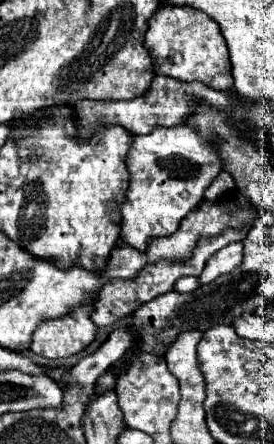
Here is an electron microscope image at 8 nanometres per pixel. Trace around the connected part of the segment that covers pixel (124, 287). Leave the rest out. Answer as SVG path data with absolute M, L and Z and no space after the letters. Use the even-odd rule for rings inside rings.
M225 229L225 233L221 233L221 237L213 237L213 241L201 241L201 245L197 245L197 249L193 249L193 257L189 261L181 261L181 265L173 265L173 261L155 261L153 265L145 265L145 269L141 269L141 273L137 273L137 277L133 281L121 281L121 279L113 279L109 281L107 285L103 285L101 293L99 293L99 301L95 305L95 311L93 311L93 323L97 327L107 327L107 325L113 325L115 321L119 321L121 317L127 317L133 313L133 309L137 309L139 305L163 295L163 293L169 293L169 291L175 291L175 281L181 279L181 277L187 277L187 275L201 275L207 259L217 253L219 249L223 249L225 245L229 243L235 243L235 241L243 241L247 237L249 229Z

